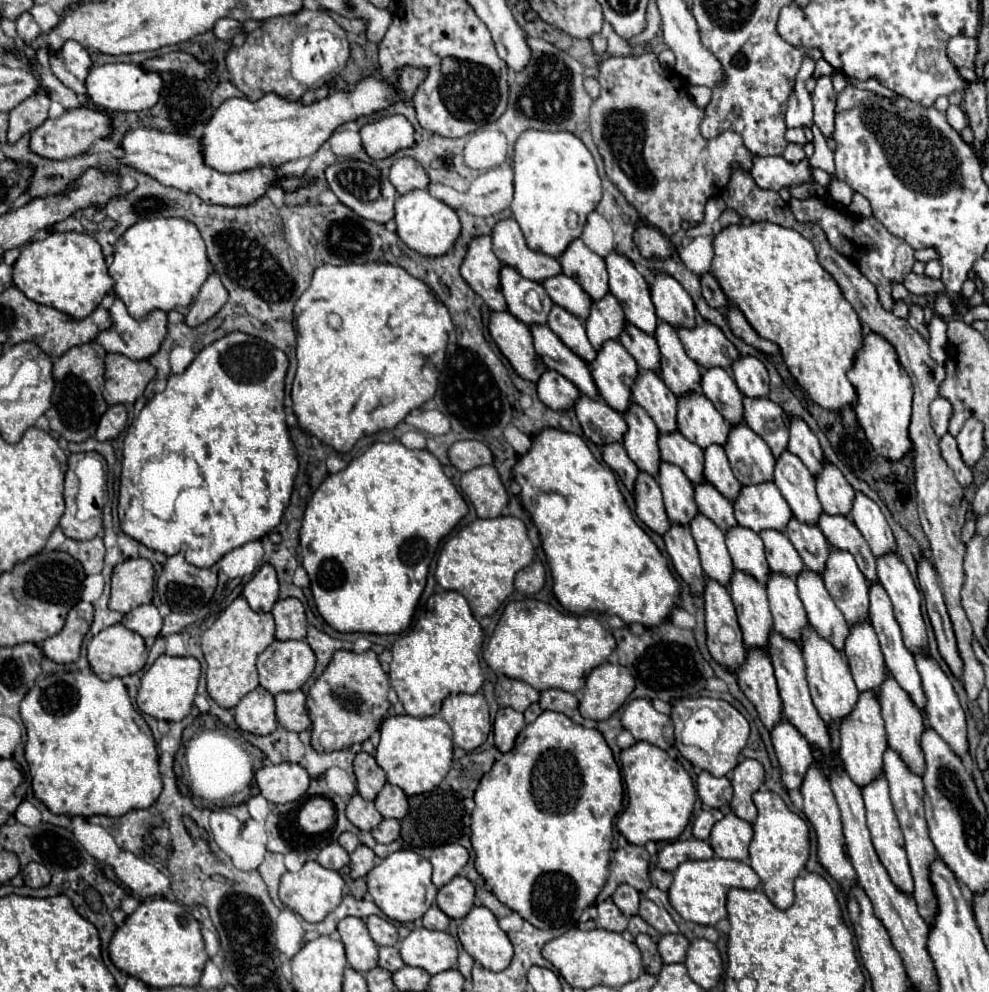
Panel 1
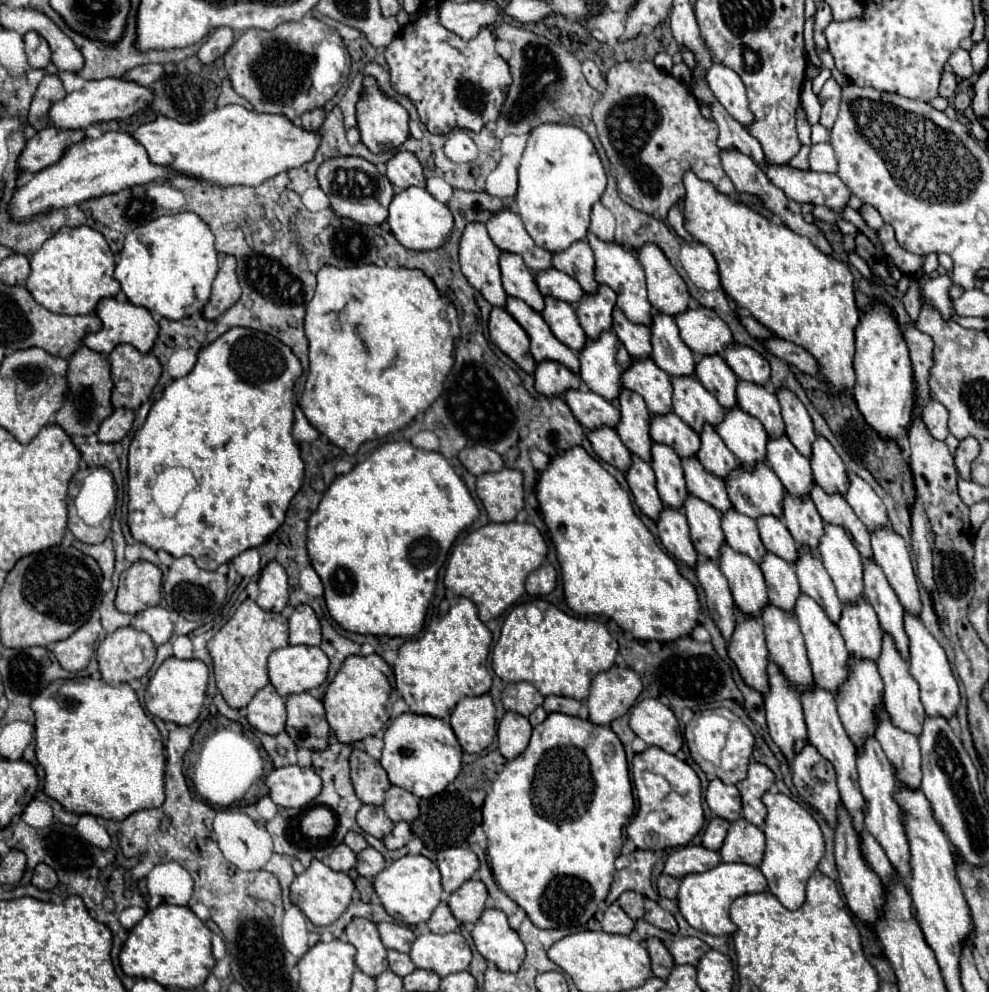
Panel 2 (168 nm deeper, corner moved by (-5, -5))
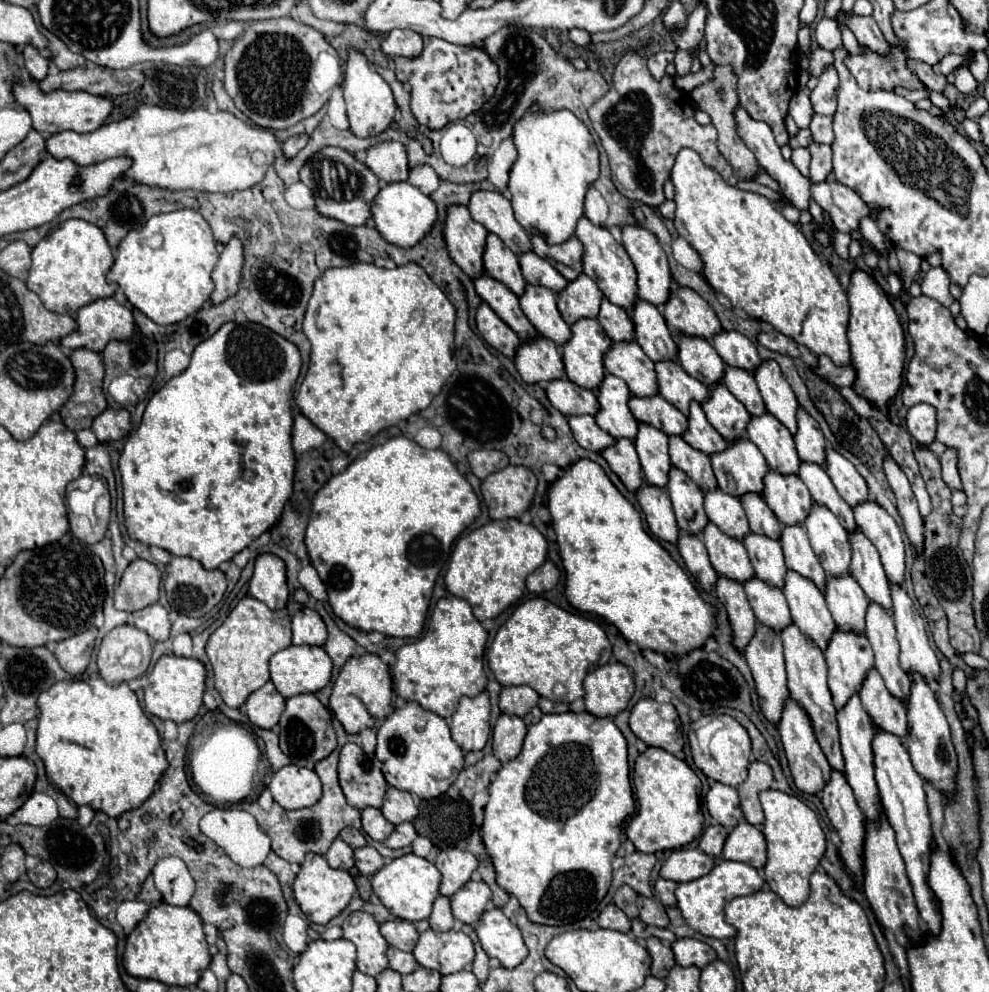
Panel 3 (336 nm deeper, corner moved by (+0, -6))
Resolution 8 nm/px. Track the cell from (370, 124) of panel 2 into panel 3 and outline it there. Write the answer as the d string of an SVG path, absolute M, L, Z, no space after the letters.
M357 50L349 52L343 86L345 86L347 116L349 116L349 122L351 122L351 132L355 136L371 138L371 136L377 136L377 134L385 132L393 124L395 110L397 110L393 92L391 92L389 84L371 68L367 58L361 52L357 52Z

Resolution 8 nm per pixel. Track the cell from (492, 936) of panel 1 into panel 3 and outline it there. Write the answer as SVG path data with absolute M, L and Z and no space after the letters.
M499 908L483 912L475 932L485 954L497 958L505 968L515 968L527 958L527 946L519 928Z

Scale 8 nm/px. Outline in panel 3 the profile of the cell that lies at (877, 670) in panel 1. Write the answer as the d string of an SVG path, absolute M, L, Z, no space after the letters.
M851 576L829 578L825 598L837 630L865 634L865 614L869 600Z

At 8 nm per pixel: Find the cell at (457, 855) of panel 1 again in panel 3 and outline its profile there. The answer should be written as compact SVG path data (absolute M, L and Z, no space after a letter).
M449 846L437 854L435 866L441 872L441 894L451 896L471 878L477 868L477 858L467 850Z

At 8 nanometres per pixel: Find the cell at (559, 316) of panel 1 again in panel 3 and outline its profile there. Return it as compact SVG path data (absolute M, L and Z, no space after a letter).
M527 284L525 294L519 298L521 308L537 332L551 342L563 346L571 340L571 328L561 318L555 294L543 286Z

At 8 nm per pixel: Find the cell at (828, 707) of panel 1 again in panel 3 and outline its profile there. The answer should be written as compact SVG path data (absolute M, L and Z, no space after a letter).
M791 570L787 572L783 594L791 608L793 624L799 626L799 630L825 652L831 636L835 634L835 622L827 608L825 596L819 588L815 588L815 584L811 584L811 580L801 578Z

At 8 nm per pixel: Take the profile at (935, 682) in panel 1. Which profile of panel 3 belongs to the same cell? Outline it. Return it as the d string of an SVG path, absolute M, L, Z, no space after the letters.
M891 586L893 596L893 620L897 628L897 640L901 644L901 668L911 674L923 676L925 682L939 680L941 666L937 654L929 646L925 622L919 616L913 600L905 594L903 588Z

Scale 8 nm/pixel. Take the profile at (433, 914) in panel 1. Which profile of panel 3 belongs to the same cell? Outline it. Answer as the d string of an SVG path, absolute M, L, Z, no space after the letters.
M439 896L433 904L433 912L429 916L429 924L431 924L431 930L437 930L437 932L447 932L451 930L453 926L453 914L451 914L451 906L449 906L449 898L445 896Z

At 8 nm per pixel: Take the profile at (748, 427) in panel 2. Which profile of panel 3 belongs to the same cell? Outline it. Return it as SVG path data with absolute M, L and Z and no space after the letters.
M719 382L711 390L711 398L703 404L703 410L707 414L709 424L727 440L737 442L743 438L747 424L751 420L751 414L745 410L745 406L727 390L723 382Z

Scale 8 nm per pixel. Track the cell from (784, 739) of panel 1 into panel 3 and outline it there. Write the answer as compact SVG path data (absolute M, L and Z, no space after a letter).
M759 624L753 640L745 648L745 660L747 660L747 664L751 668L751 674L753 674L753 680L755 680L755 690L757 690L757 696L759 696L759 706L761 706L763 716L771 724L779 724L779 720L783 716L785 702L789 700L789 688L787 688L787 674L785 674L785 658L783 658L781 636L775 630Z

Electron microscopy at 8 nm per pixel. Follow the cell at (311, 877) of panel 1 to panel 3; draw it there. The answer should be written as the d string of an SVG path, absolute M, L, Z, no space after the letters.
M307 854L305 862L301 864L301 870L293 882L293 896L299 902L303 914L319 926L329 924L351 900L351 896L355 894L355 882L349 876L349 872L345 870L333 870L329 868L327 860L319 854Z

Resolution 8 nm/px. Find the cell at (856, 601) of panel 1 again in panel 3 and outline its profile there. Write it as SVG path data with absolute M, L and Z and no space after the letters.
M813 504L803 526L825 574L829 578L849 576L851 542L837 516L829 508Z

